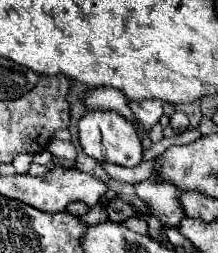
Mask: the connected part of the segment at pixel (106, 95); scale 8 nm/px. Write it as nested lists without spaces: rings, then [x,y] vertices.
[[[99,87],[99,89],[93,89],[87,99],[85,99],[85,105],[87,109],[107,109],[107,111],[117,111],[119,115],[123,115],[129,123],[133,123],[137,129],[141,129],[141,123],[137,123],[137,119],[133,117],[133,111],[129,109],[127,105],[127,97],[117,91],[117,89],[105,89],[105,87]]]

